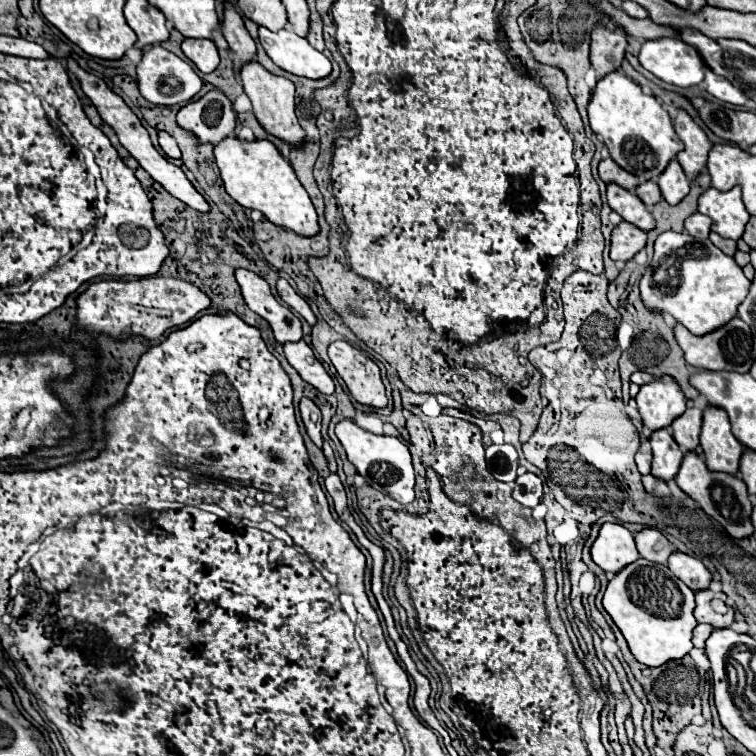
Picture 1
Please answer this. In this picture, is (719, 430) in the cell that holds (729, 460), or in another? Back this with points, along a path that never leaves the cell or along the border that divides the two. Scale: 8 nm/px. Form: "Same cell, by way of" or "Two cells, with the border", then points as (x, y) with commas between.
Same cell, by way of (724, 445)

